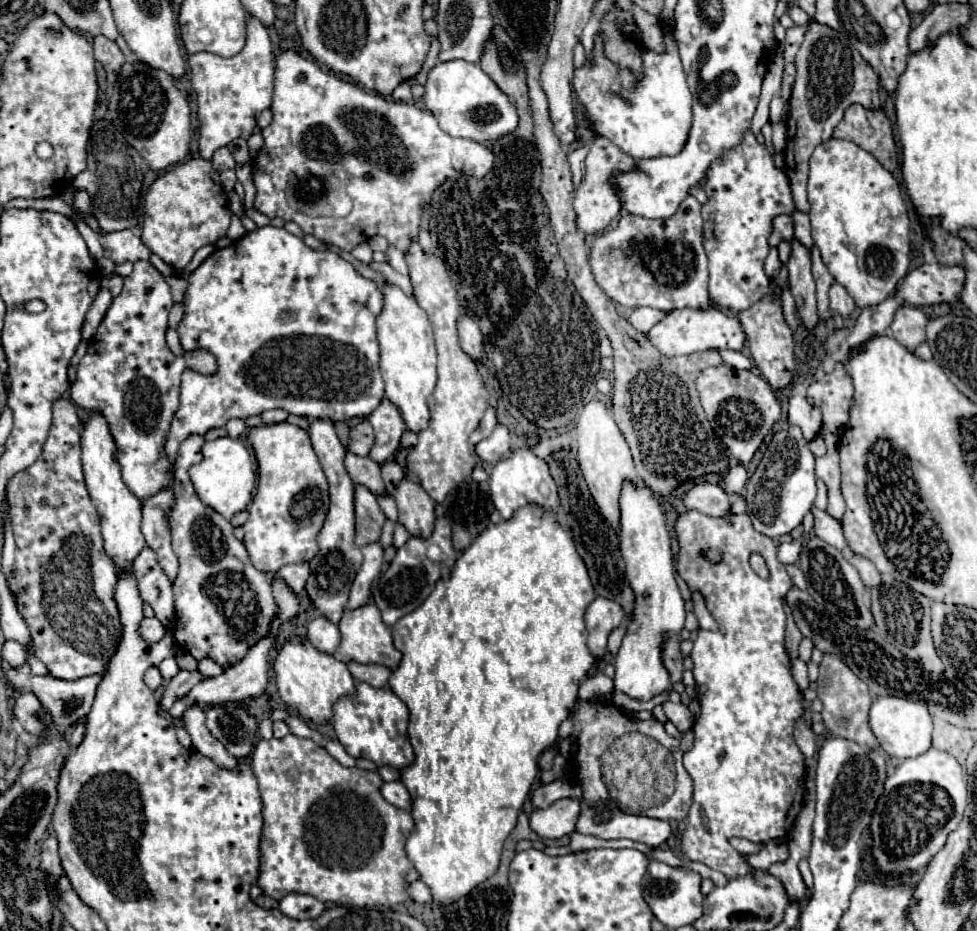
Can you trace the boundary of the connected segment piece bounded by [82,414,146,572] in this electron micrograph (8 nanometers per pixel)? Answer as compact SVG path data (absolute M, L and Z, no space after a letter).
M98 414L90 416L90 420L82 432L82 468L84 468L88 494L90 494L92 504L96 506L96 512L100 516L104 550L112 558L116 570L120 572L120 570L132 566L136 556L146 546L146 540L140 530L142 502L122 482L120 464L116 460L116 444L108 432L106 420L102 420L102 416L98 416Z

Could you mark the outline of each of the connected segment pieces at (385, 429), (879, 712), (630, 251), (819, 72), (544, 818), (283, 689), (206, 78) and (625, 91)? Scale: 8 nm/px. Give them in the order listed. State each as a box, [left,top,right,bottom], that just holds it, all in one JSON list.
[[368,398,406,464],[870,696,932,758],[588,196,710,308],[784,22,880,212],[530,800,580,838],[274,638,356,724],[188,18,274,160],[574,28,692,160]]

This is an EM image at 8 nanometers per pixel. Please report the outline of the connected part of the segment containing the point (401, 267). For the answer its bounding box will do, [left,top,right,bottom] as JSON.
[386,246,408,274]

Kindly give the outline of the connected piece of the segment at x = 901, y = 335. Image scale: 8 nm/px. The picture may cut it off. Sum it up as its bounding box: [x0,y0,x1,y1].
[890,306,928,352]

